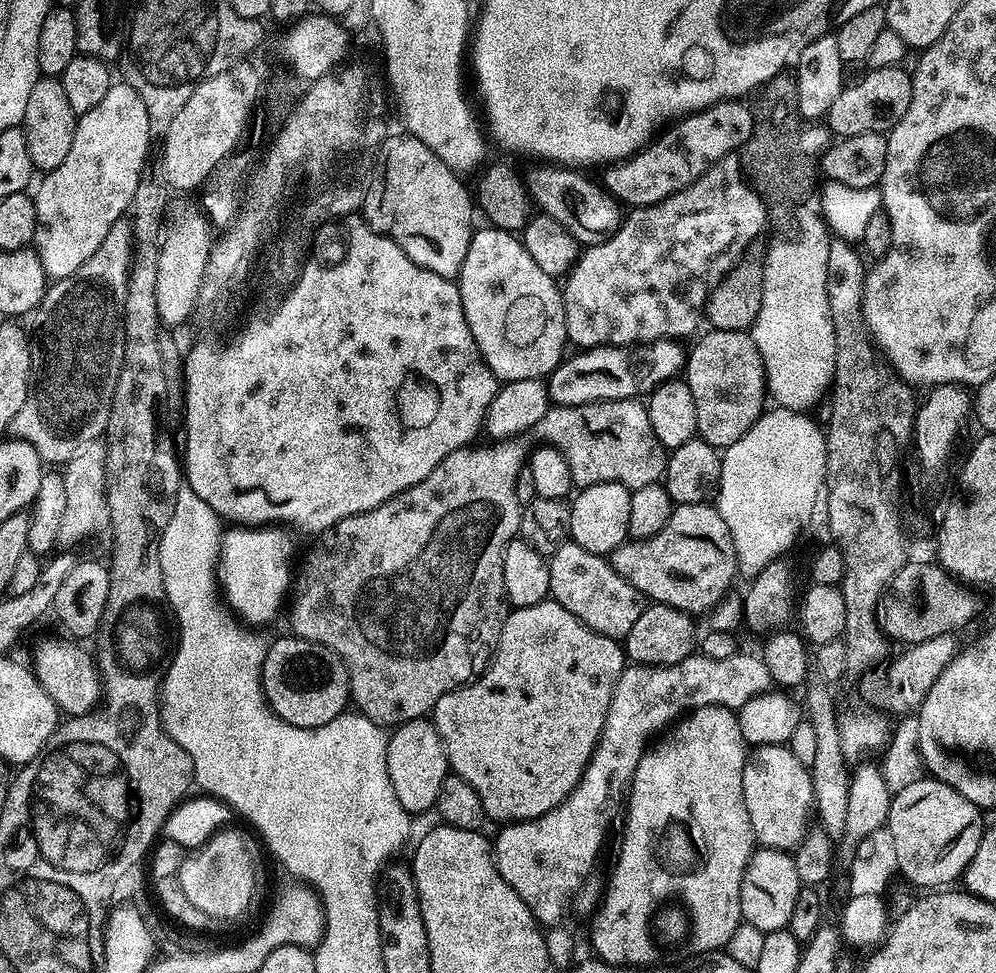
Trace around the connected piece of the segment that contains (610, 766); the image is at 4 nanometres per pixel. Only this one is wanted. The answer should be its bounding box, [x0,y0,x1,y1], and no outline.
[494,654,772,926]

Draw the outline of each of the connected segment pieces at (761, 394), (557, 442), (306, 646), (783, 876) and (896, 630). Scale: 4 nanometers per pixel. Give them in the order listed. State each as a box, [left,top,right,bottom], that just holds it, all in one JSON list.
[[686,330,766,450],[534,399,666,489],[260,634,350,728],[740,847,801,933],[876,562,976,646]]

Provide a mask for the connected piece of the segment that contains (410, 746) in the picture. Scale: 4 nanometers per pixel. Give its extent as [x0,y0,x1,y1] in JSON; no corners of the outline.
[386,719,450,814]

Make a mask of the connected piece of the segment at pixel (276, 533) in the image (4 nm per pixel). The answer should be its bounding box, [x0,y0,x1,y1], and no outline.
[218,526,292,626]

